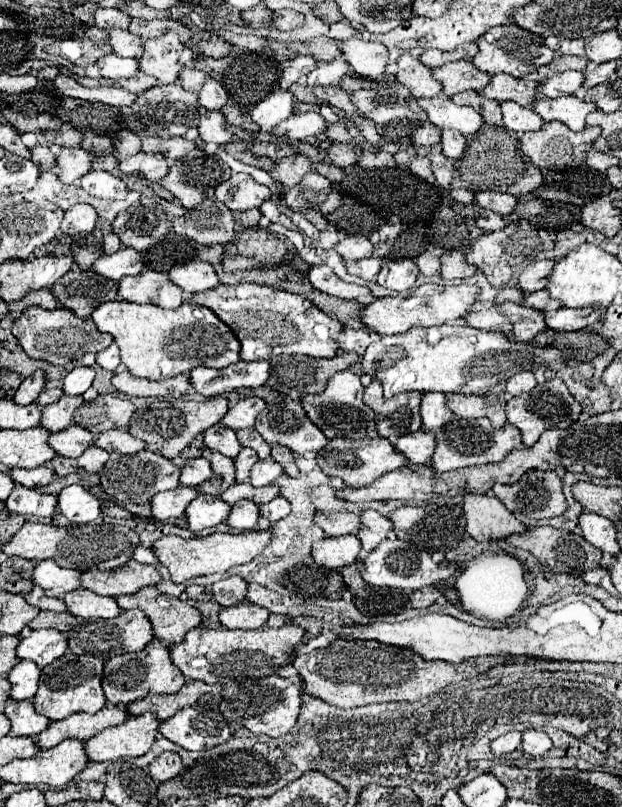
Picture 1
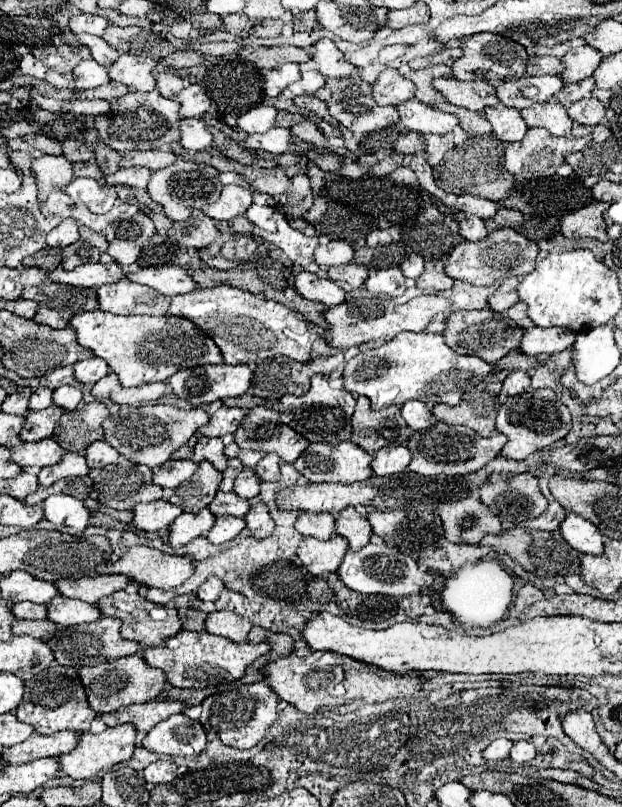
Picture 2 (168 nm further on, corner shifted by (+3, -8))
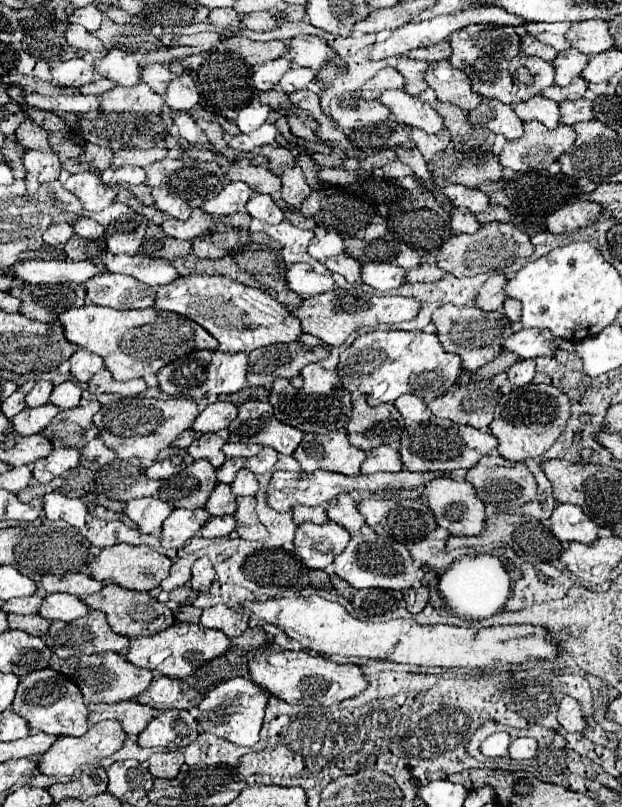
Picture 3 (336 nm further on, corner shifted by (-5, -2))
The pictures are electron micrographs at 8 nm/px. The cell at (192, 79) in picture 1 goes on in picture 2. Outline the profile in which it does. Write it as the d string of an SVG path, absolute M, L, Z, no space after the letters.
M162 72L162 74L156 74L156 90L164 96L164 98L174 98L174 94L178 90L184 88L184 80L176 74L176 72Z

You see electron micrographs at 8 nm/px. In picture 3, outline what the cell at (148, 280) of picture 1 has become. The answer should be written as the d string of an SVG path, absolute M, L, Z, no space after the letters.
M102 274L86 282L86 300L114 310L154 308L156 290L126 274Z

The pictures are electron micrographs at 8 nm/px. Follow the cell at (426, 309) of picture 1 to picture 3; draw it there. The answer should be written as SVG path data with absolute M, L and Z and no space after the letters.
M336 288L318 296L306 298L298 308L292 310L300 318L302 330L324 340L330 346L340 346L352 332L360 328L378 328L378 324L398 324L414 320L420 312L420 300L406 296L370 296L366 292L352 294L344 288Z

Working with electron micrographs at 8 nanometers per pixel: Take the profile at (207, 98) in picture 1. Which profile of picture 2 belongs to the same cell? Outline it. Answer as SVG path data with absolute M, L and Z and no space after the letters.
M190 84L182 92L178 92L176 102L180 104L180 112L178 112L180 118L202 116L212 104L212 100L208 98L204 86L200 86L200 84Z

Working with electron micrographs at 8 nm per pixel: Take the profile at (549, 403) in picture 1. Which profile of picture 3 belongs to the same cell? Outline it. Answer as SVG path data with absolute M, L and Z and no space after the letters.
M528 384L508 396L500 398L490 432L498 438L498 452L502 458L512 462L522 462L528 458L542 456L562 434L570 420L570 400L568 396L552 384Z

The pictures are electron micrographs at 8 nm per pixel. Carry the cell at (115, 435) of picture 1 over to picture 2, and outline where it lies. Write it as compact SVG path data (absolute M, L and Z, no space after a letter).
M98 440L98 442L92 442L88 448L86 448L86 464L94 470L94 468L104 468L108 464L116 464L120 454L104 440Z

